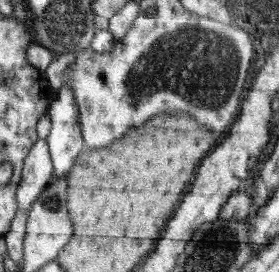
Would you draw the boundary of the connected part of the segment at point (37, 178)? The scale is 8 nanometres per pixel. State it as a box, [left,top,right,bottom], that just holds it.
[17,138,52,209]

